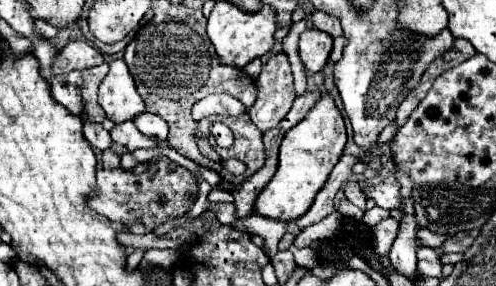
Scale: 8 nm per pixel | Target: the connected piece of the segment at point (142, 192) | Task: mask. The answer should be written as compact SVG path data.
M163 157L159 161L151 159L149 171L143 175L133 175L121 169L97 169L97 187L87 199L87 205L109 221L123 223L131 233L145 235L167 219L181 217L195 201L197 189L193 175L185 167Z

